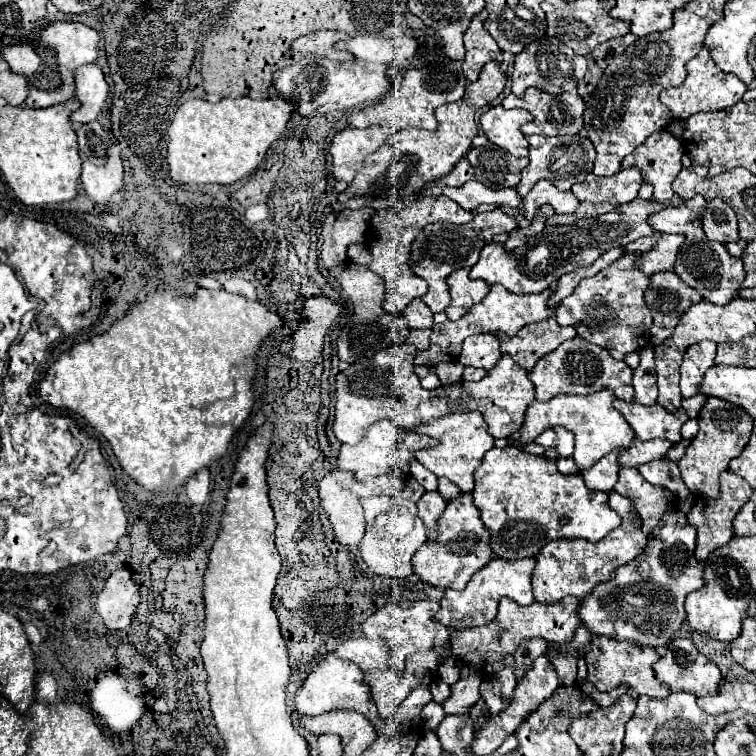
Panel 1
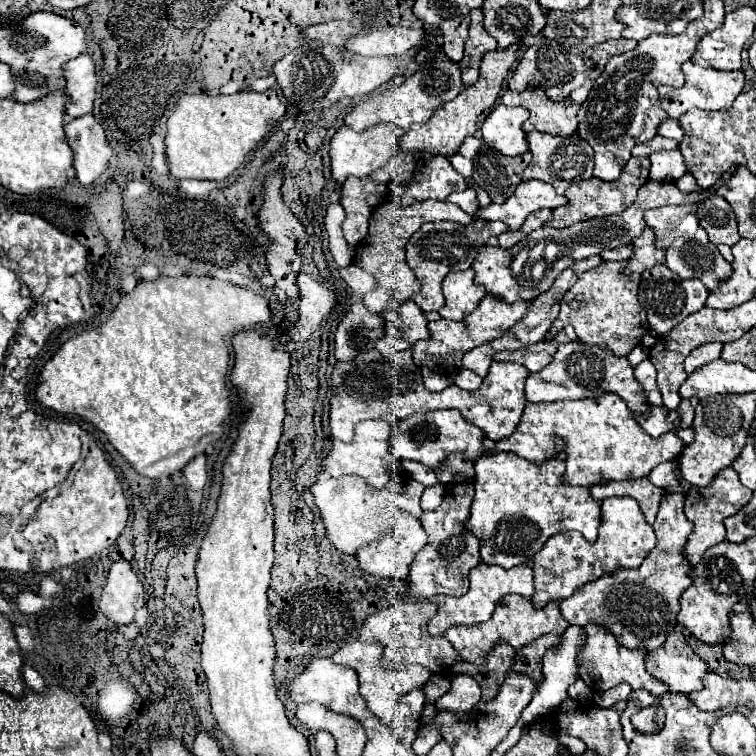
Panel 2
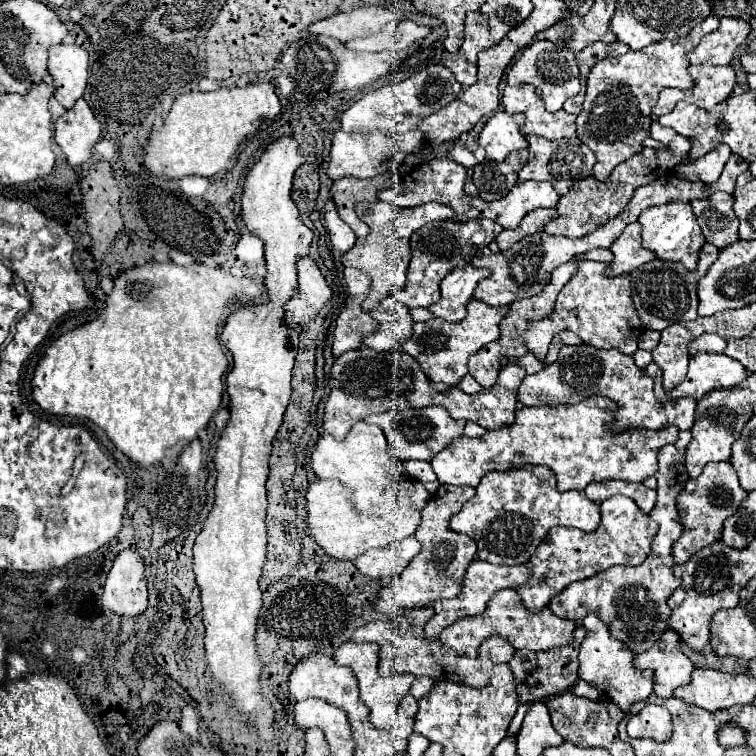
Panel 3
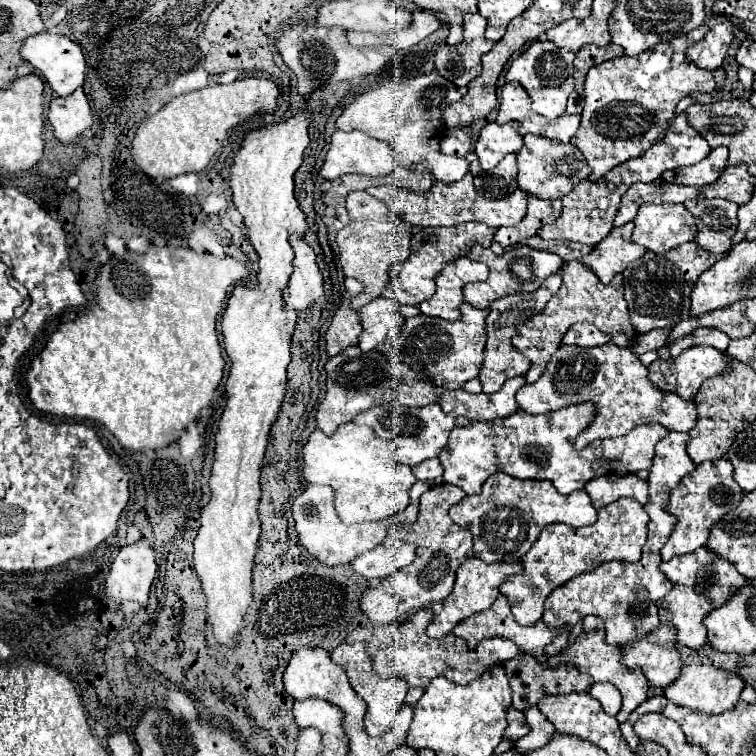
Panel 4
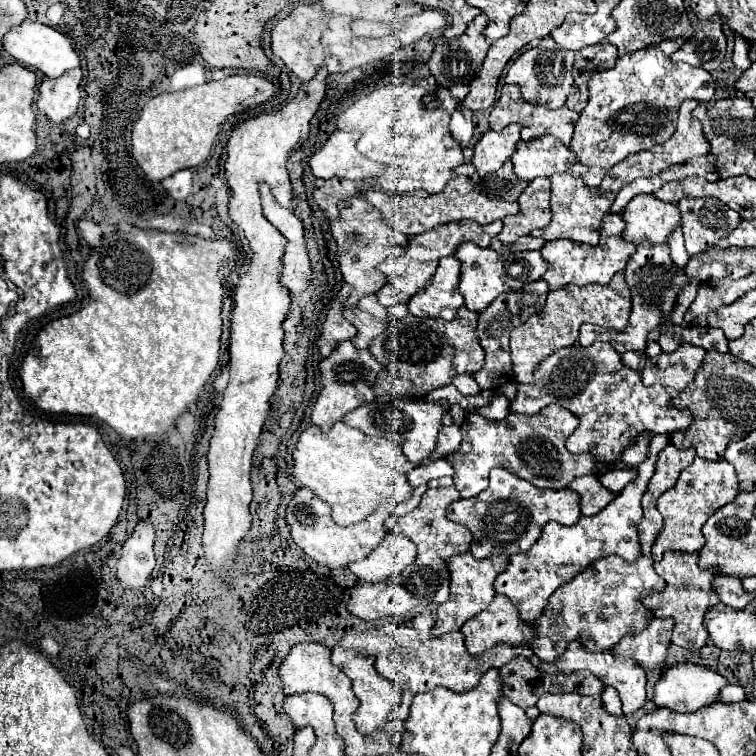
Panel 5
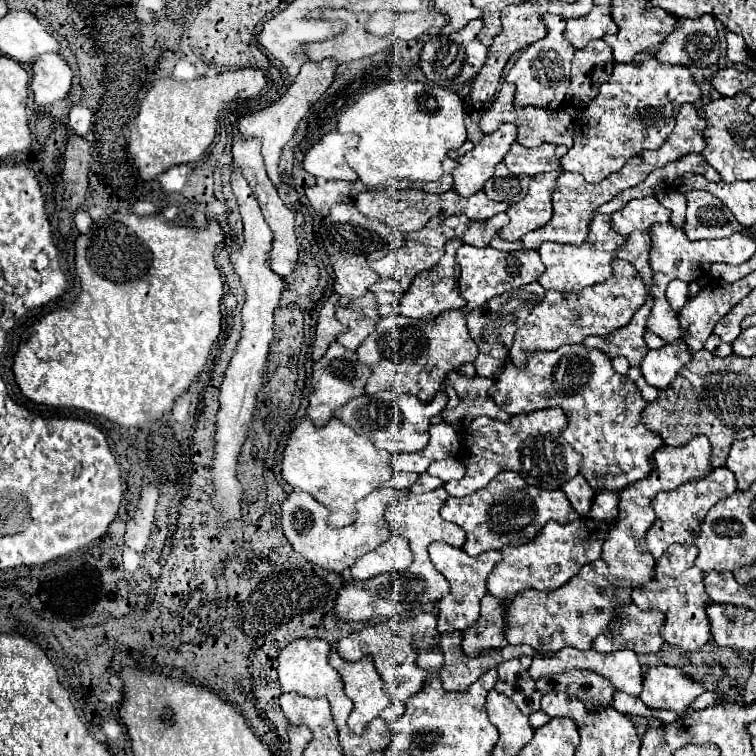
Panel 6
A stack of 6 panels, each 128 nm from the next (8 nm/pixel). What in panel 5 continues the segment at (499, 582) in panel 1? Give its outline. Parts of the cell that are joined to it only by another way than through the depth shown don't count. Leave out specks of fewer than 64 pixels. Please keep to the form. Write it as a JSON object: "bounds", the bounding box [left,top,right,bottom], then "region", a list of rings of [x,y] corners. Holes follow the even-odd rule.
{"bounds":[432,552,508,636],"region":[[[466,552],[466,554],[456,554],[454,558],[450,558],[448,560],[450,598],[448,598],[448,602],[438,606],[438,616],[432,626],[432,634],[442,636],[448,632],[456,632],[456,630],[460,630],[460,624],[464,624],[464,620],[470,620],[472,616],[480,614],[494,600],[494,594],[496,594],[494,592],[494,578],[500,572],[504,572],[506,566],[508,566],[506,556],[492,556],[492,558],[476,560],[470,552]]]}

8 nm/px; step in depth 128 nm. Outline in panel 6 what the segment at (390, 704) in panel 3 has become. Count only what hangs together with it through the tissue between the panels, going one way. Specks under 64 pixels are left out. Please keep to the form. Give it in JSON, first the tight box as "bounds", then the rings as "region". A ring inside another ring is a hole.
{"bounds":[328,650,390,734],"region":[[[332,650],[328,660],[332,668],[340,672],[344,680],[344,692],[354,702],[348,726],[354,734],[362,734],[364,728],[390,704],[388,690],[384,688],[384,682],[374,668],[372,656],[364,656],[358,662],[348,662],[340,658],[336,650]]]}

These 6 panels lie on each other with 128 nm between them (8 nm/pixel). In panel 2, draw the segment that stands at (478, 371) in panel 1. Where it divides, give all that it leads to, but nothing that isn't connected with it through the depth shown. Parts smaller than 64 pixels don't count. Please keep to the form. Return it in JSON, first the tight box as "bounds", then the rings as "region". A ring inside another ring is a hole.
{"bounds":[454,368,482,390],"region":[[[462,368],[462,370],[456,372],[454,382],[456,382],[460,388],[464,388],[464,390],[478,390],[480,384],[482,384],[482,378],[480,378],[478,374],[474,374],[474,372]]]}

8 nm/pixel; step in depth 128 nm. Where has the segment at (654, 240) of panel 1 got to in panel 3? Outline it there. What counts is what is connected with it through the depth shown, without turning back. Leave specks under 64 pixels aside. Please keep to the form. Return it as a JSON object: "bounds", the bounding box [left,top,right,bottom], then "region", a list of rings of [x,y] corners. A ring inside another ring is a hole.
{"bounds":[582,248,614,262],"region":[[[596,248],[596,250],[592,250],[592,252],[586,252],[586,254],[582,254],[586,260],[590,258],[590,260],[598,260],[598,262],[612,262],[612,258],[614,258],[614,254],[610,252],[610,250],[602,250],[602,248]]]}

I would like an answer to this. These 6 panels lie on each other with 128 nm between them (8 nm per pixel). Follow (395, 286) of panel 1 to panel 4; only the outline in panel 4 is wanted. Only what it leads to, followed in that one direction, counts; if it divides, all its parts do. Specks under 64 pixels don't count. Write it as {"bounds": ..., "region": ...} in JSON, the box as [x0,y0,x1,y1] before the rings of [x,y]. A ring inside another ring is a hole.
{"bounds":[338,192,412,310],"region":[[[352,192],[346,200],[346,210],[350,214],[350,224],[338,232],[338,248],[340,248],[340,264],[346,276],[358,278],[366,284],[366,290],[352,300],[352,308],[360,310],[370,304],[374,298],[382,296],[386,286],[390,284],[390,268],[402,264],[410,256],[410,238],[412,224],[398,220],[384,202],[372,198],[368,192]]]}

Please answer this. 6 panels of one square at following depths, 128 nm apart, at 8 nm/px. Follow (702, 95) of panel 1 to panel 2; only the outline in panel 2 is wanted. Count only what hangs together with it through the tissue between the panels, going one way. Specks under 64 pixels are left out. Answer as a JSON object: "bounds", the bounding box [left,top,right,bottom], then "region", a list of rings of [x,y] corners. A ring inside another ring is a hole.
{"bounds":[658,60,744,118],"region":[[[692,60],[684,62],[682,70],[686,76],[686,84],[682,88],[672,88],[672,86],[658,88],[662,108],[668,112],[670,118],[678,118],[694,108],[698,108],[698,110],[726,110],[734,104],[736,96],[744,88],[744,72],[742,70],[720,72],[720,70],[714,70],[712,66],[698,66]]]}

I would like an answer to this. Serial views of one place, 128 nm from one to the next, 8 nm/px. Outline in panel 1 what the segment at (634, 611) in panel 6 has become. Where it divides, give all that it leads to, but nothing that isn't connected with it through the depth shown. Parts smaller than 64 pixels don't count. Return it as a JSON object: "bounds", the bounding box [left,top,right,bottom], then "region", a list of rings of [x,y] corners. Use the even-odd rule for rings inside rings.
{"bounds":[654,638,726,696],"region":[[[678,638],[668,644],[666,654],[654,664],[654,672],[656,672],[656,678],[662,684],[668,684],[672,692],[690,692],[694,696],[714,696],[720,684],[726,682],[720,668],[714,662],[710,662],[704,654],[700,654],[694,648],[694,644],[686,638]]]}

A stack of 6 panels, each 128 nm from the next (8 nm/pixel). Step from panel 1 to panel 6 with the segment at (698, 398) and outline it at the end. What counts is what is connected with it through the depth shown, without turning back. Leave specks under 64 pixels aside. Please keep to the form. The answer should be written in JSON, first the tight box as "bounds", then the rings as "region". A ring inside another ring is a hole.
{"bounds":[490,344,664,492],"region":[[[576,344],[576,346],[560,346],[558,350],[552,350],[552,352],[536,352],[528,360],[526,370],[518,370],[508,360],[504,366],[504,374],[490,388],[490,394],[494,396],[494,402],[510,416],[542,410],[546,406],[562,408],[568,414],[568,426],[562,432],[562,437],[576,452],[582,454],[580,474],[588,480],[588,484],[596,492],[620,490],[648,476],[650,474],[648,456],[664,444],[660,434],[644,428],[642,410],[648,402],[640,396],[640,390],[636,388],[636,384],[630,382],[628,376],[618,374],[612,368],[612,360],[598,348],[586,348],[584,344]]]}

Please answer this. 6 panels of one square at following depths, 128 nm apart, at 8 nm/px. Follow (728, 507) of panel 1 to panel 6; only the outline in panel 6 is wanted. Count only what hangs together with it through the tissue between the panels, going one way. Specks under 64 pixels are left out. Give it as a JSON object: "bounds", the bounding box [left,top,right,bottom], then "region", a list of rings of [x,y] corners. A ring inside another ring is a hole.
{"bounds":[646,466,736,560],"region":[[[722,466],[722,468],[712,468],[704,478],[686,482],[672,492],[660,492],[652,504],[654,512],[656,512],[656,520],[654,520],[654,526],[646,534],[646,544],[648,544],[648,550],[652,552],[652,556],[658,560],[670,544],[692,546],[696,536],[700,534],[700,524],[702,524],[704,516],[708,514],[708,510],[716,502],[734,494],[734,490],[736,490],[734,474],[726,466]]]}

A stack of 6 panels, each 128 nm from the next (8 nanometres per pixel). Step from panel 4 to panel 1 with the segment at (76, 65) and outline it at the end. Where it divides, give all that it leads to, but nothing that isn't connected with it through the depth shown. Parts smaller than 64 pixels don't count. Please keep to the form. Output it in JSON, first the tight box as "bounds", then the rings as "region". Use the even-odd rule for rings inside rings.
{"bounds":[70,64,110,124],"region":[[[86,64],[76,70],[76,98],[80,100],[80,108],[70,116],[72,122],[88,124],[100,116],[110,96],[108,82],[102,70],[96,64]]]}

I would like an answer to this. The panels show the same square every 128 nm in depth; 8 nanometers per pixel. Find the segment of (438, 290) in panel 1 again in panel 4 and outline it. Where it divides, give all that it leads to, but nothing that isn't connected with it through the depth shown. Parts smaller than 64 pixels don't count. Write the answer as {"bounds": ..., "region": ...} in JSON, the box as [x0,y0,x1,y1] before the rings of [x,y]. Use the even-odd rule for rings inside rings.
{"bounds":[382,222,496,306],"region":[[[468,222],[468,224],[458,224],[458,226],[448,226],[448,228],[420,228],[412,236],[412,252],[410,258],[404,264],[398,264],[392,268],[390,276],[392,282],[384,290],[382,296],[396,300],[398,304],[408,304],[408,306],[418,306],[420,302],[428,300],[436,292],[436,274],[444,270],[446,264],[452,260],[466,256],[468,250],[474,244],[480,244],[484,248],[490,248],[490,242],[494,238],[496,228],[482,224],[482,222]]]}

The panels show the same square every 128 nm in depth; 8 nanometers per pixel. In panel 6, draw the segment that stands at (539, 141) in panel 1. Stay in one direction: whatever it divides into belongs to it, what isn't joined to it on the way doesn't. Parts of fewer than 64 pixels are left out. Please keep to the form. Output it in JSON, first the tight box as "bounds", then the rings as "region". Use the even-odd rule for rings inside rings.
{"bounds":[504,142,566,176],"region":[[[518,142],[510,146],[510,152],[504,156],[504,164],[514,174],[536,176],[540,172],[552,172],[560,168],[560,156],[566,152],[564,146],[540,144],[536,148],[524,148]]]}

